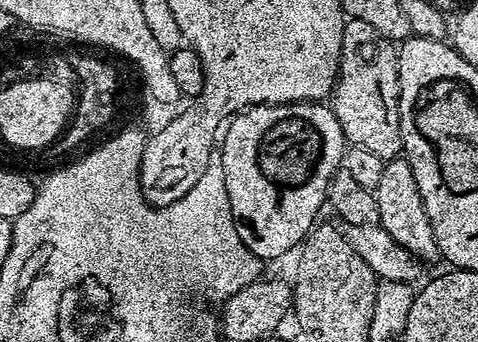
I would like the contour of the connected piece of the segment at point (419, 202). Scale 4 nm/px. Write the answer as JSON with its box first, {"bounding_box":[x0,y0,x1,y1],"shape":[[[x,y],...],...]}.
{"bounding_box":[373,158,440,261],"shape":[[[396,158],[386,161],[381,170],[381,182],[377,182],[373,191],[379,215],[378,225],[388,232],[397,245],[404,247],[418,261],[438,261],[440,255],[437,238],[433,234],[429,214],[425,214],[425,202],[421,198],[421,190],[417,190],[417,178],[413,178],[413,170],[407,159]]]}

